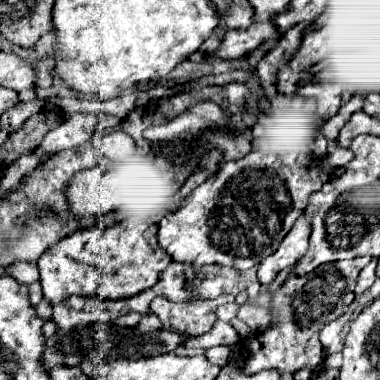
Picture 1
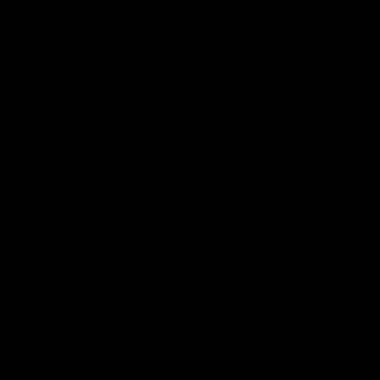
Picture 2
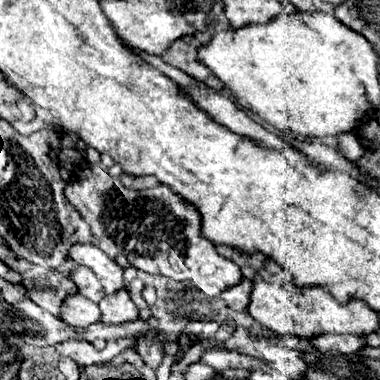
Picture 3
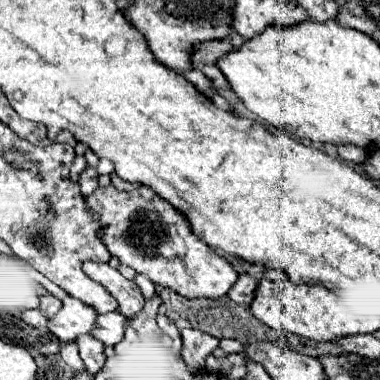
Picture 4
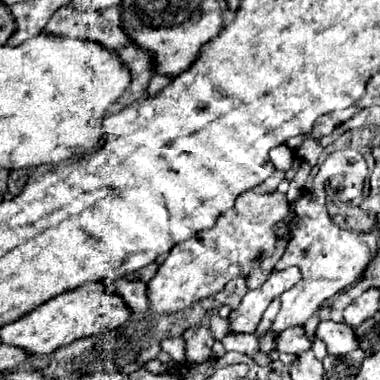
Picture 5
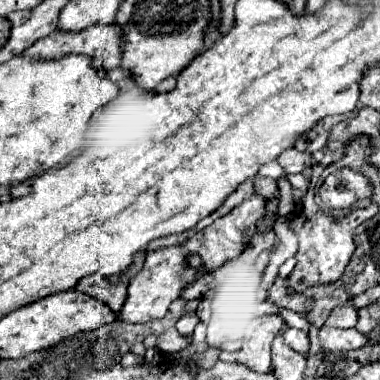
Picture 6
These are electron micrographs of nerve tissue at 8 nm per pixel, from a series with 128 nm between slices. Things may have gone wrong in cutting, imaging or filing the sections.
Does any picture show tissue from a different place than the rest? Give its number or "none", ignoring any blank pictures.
none

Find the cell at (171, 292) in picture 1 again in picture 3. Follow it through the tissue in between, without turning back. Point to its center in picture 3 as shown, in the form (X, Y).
(236, 299)

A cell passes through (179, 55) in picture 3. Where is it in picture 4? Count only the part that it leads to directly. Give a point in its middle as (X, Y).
(205, 56)

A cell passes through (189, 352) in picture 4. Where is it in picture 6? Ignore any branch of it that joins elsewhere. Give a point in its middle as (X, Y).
(186, 324)

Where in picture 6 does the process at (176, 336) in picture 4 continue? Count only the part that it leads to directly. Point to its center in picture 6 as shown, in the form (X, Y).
(205, 313)

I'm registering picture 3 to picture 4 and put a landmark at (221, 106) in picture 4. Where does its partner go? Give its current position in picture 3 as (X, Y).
(227, 114)

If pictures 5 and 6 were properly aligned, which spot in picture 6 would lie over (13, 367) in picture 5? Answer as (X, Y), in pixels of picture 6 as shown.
(4, 364)

